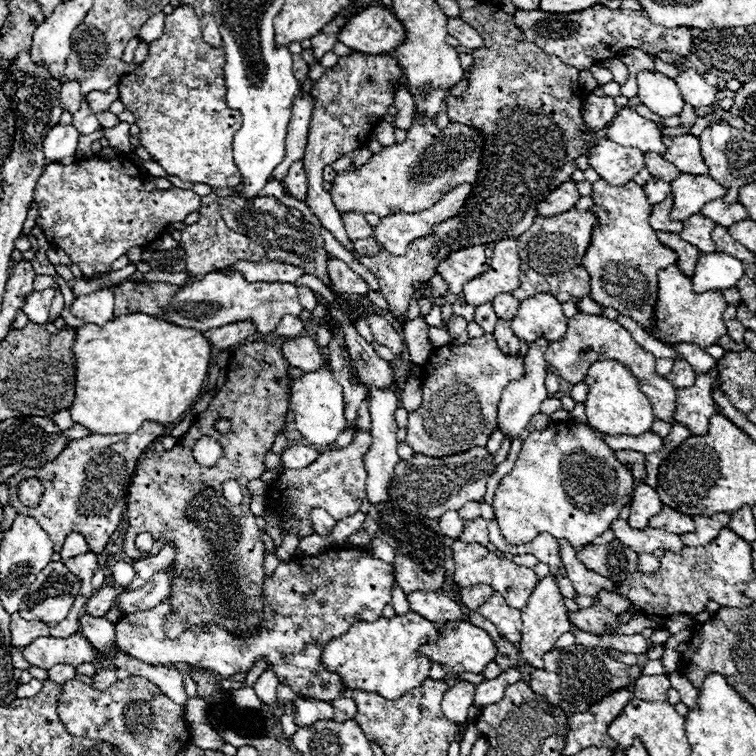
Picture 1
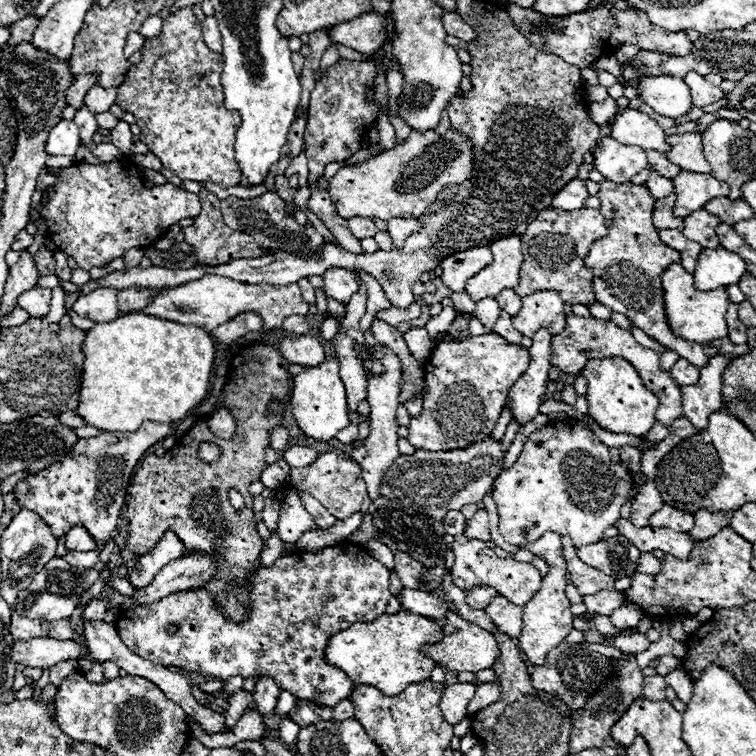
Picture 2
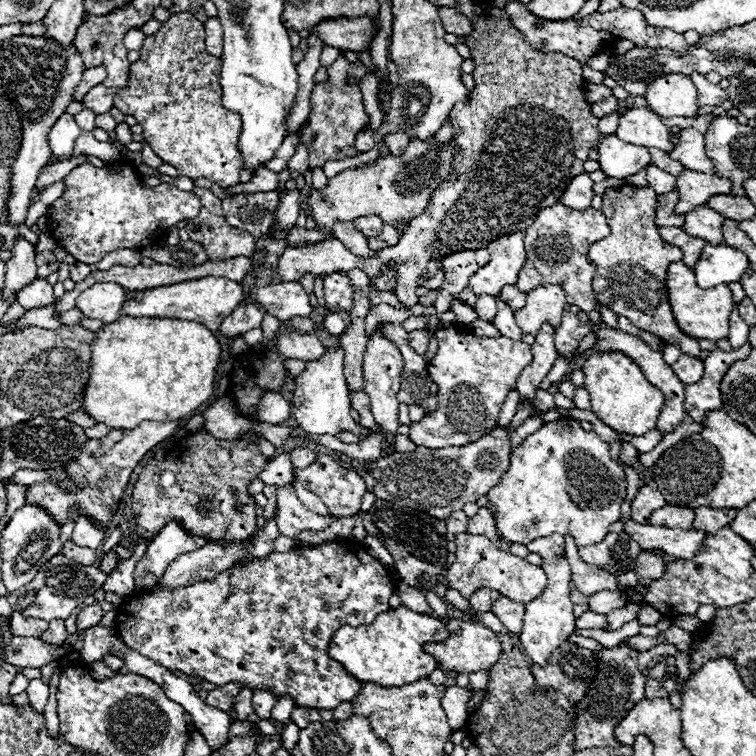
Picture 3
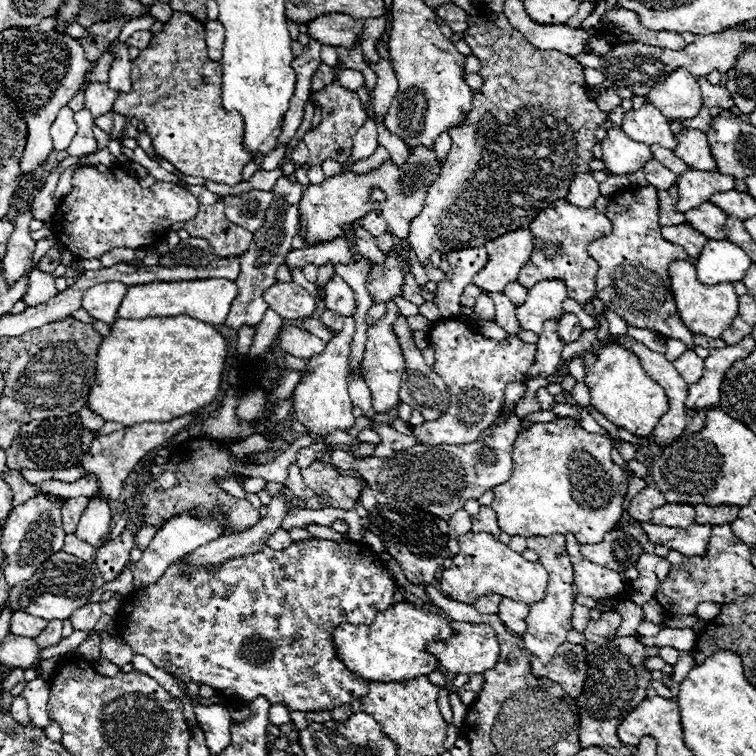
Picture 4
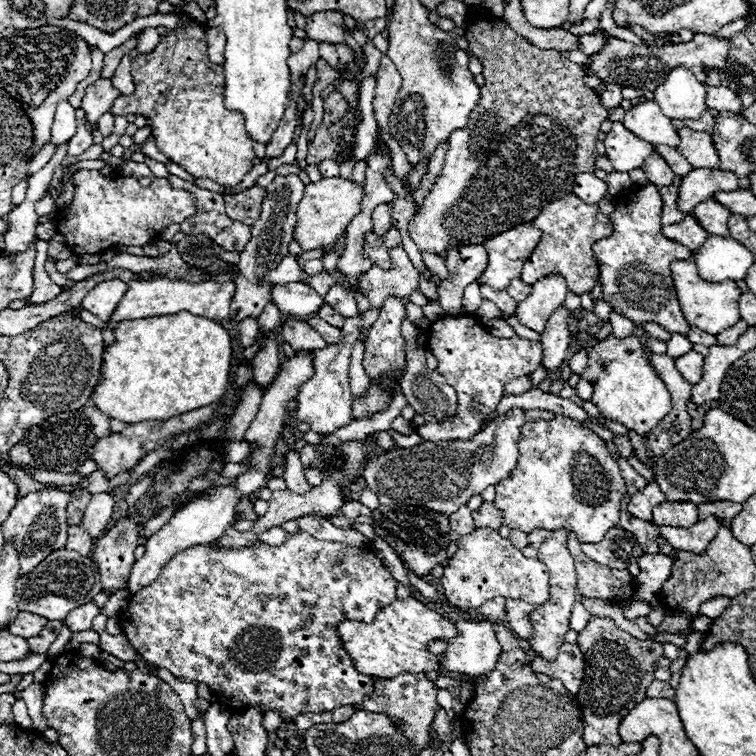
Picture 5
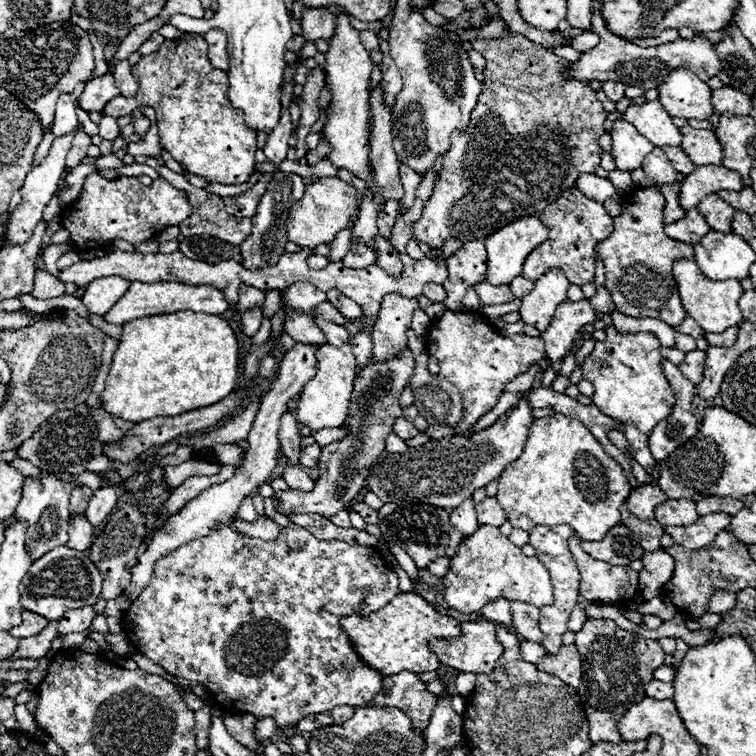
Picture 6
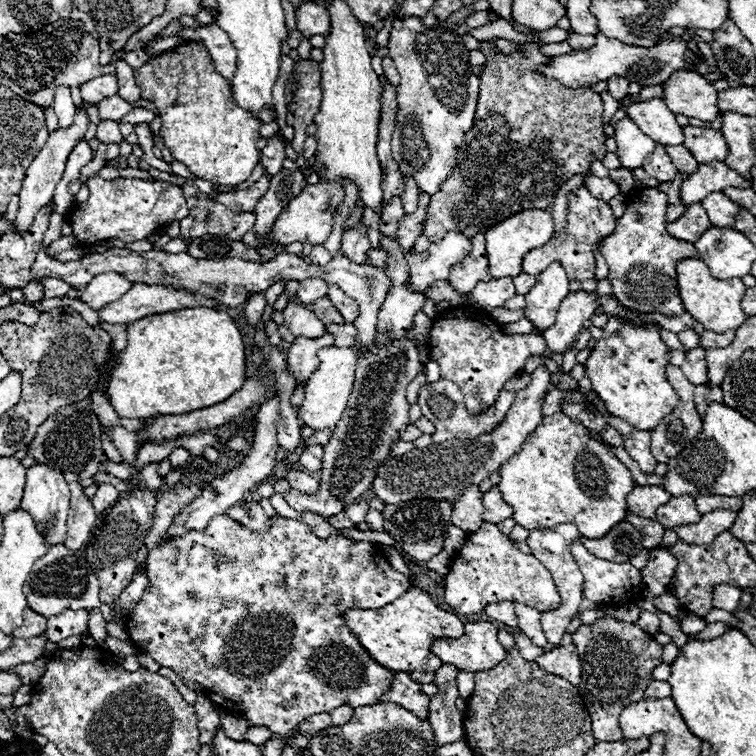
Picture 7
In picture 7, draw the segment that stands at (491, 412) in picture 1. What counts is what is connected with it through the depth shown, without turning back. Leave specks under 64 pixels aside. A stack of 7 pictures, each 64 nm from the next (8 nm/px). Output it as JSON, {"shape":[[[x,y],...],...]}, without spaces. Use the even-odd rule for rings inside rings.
{"shape":[[[446,312],[442,318],[434,320],[430,330],[430,356],[440,366],[440,376],[460,386],[466,396],[466,410],[470,414],[484,412],[494,400],[504,384],[524,370],[530,356],[542,356],[546,342],[538,334],[504,334],[502,328],[488,314],[462,316],[458,312]]]}

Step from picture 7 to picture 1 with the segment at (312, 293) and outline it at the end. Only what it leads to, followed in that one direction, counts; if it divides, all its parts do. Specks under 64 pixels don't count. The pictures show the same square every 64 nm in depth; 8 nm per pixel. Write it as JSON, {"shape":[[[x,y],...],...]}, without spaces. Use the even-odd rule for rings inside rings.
{"shape":[[[208,272],[202,280],[180,288],[170,304],[162,308],[162,314],[168,322],[174,322],[178,326],[186,328],[198,328],[200,332],[206,332],[210,328],[232,324],[234,320],[254,320],[258,324],[258,330],[262,334],[272,332],[282,316],[292,314],[300,316],[304,312],[298,290],[294,284],[268,284],[268,282],[256,282],[250,284],[242,278],[242,274],[220,274],[220,272]]]}

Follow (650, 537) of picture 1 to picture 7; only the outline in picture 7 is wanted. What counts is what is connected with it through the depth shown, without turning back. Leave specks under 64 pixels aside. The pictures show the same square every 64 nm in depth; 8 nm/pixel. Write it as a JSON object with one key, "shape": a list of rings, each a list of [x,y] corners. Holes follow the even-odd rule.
{"shape":[[[708,512],[702,514],[698,524],[688,524],[686,528],[674,528],[680,540],[688,544],[710,544],[718,534],[728,532],[738,518],[738,512]]]}

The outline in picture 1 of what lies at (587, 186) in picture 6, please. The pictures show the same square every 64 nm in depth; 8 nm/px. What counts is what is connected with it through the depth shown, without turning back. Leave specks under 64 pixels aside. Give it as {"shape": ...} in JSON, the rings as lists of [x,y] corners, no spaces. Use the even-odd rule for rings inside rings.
{"shape":[[[570,180],[566,184],[562,184],[562,188],[556,188],[546,198],[546,204],[542,204],[542,208],[538,208],[538,216],[554,216],[554,214],[568,212],[576,206],[578,200],[580,200],[578,186],[576,186],[576,182]]]}

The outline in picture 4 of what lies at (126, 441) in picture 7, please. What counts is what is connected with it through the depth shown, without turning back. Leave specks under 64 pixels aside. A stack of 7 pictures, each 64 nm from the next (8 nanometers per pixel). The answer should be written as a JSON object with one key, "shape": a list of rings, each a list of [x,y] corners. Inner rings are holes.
{"shape":[[[86,406],[86,408],[82,408],[78,414],[82,416],[82,424],[84,424],[86,428],[90,428],[92,432],[94,432],[94,430],[100,430],[100,428],[104,426],[104,422],[106,422],[102,416],[94,414],[94,412],[92,412],[88,406]]]}

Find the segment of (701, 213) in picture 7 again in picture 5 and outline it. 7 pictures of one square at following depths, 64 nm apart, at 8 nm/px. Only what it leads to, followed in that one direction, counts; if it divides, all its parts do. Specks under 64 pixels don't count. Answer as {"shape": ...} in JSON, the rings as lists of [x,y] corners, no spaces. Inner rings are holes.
{"shape":[[[686,214],[686,220],[682,220],[682,224],[664,226],[662,232],[668,240],[676,240],[676,242],[684,244],[686,248],[690,248],[692,252],[696,252],[708,236],[708,232],[702,228],[702,224],[692,214]]]}

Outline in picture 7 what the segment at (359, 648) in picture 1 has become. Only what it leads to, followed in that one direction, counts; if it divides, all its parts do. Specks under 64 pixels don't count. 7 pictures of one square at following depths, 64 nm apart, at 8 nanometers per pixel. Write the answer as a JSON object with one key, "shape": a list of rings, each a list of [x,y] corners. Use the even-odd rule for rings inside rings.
{"shape":[[[412,586],[406,594],[382,608],[346,610],[346,624],[350,624],[352,632],[358,632],[358,640],[362,640],[364,648],[378,660],[378,664],[394,668],[396,672],[436,672],[442,662],[430,652],[430,644],[440,636],[458,638],[464,634],[464,624],[460,622],[460,618],[456,614],[440,610],[434,604],[432,596],[416,586]]]}

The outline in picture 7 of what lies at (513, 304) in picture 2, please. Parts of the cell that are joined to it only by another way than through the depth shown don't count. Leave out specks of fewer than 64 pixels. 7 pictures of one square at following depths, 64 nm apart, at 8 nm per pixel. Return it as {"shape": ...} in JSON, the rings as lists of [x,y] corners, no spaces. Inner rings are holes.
{"shape":[[[522,272],[522,274],[514,276],[512,280],[514,280],[514,286],[516,286],[516,294],[526,294],[526,292],[530,292],[530,288],[534,288],[534,284],[536,284],[538,278],[532,276],[532,274]]]}

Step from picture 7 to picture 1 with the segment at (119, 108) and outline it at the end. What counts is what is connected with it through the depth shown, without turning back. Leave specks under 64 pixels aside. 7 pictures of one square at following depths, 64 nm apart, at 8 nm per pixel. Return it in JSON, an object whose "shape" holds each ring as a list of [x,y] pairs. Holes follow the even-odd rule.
{"shape":[[[180,6],[166,16],[164,34],[148,44],[148,56],[138,68],[118,84],[120,102],[136,116],[140,144],[172,176],[184,182],[202,182],[218,188],[236,188],[242,182],[240,170],[232,158],[232,140],[242,124],[238,110],[226,106],[224,86],[224,48],[212,48],[202,40],[202,28],[194,8]]]}

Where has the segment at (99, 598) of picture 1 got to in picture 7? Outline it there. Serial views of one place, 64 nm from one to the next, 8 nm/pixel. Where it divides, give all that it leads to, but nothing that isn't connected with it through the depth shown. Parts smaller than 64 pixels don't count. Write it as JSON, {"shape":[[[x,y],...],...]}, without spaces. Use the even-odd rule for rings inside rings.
{"shape":[[[60,612],[58,616],[48,618],[46,638],[58,644],[68,636],[80,636],[86,630],[88,630],[88,612]]]}

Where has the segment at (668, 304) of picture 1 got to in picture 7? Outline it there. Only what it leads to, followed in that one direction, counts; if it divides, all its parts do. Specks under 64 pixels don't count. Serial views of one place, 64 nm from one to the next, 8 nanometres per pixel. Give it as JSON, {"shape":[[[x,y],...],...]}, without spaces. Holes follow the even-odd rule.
{"shape":[[[684,258],[676,264],[676,280],[678,280],[680,298],[684,302],[686,312],[690,312],[698,322],[702,322],[704,328],[720,334],[726,330],[740,328],[744,324],[744,320],[748,318],[746,312],[742,310],[742,296],[746,294],[746,286],[742,284],[740,278],[718,280],[710,274],[708,266],[702,260]]]}

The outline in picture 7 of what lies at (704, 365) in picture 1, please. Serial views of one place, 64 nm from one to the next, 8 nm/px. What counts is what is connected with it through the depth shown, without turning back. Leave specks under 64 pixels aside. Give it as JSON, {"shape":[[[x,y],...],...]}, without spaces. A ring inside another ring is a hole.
{"shape":[[[642,188],[618,218],[616,230],[600,244],[600,254],[606,258],[614,298],[636,312],[662,312],[678,316],[684,312],[676,282],[676,264],[682,258],[696,258],[698,250],[692,242],[676,240],[666,232],[668,198],[658,188]]]}

